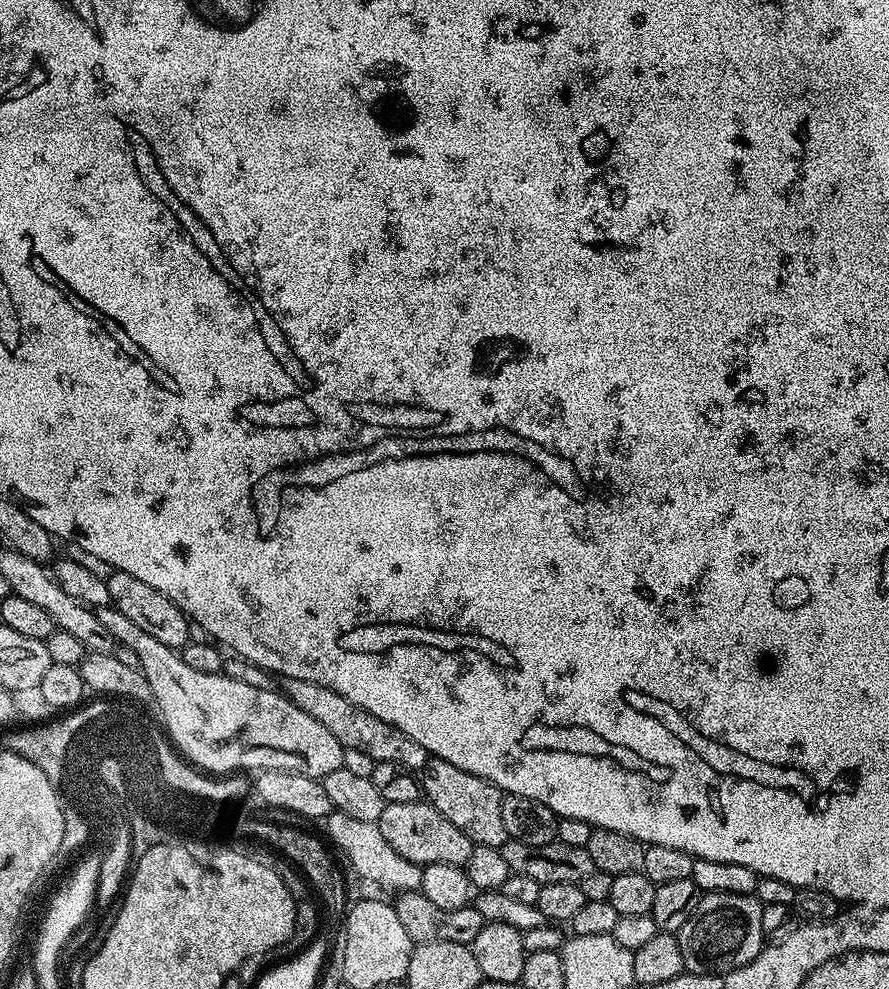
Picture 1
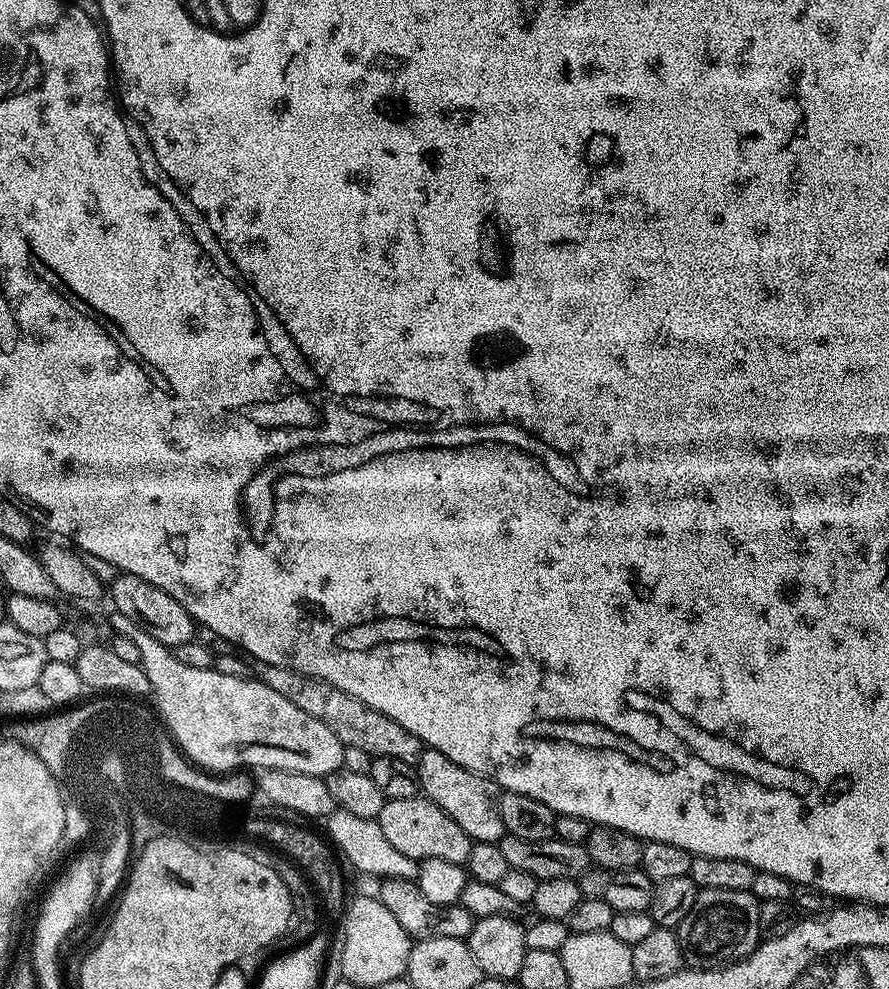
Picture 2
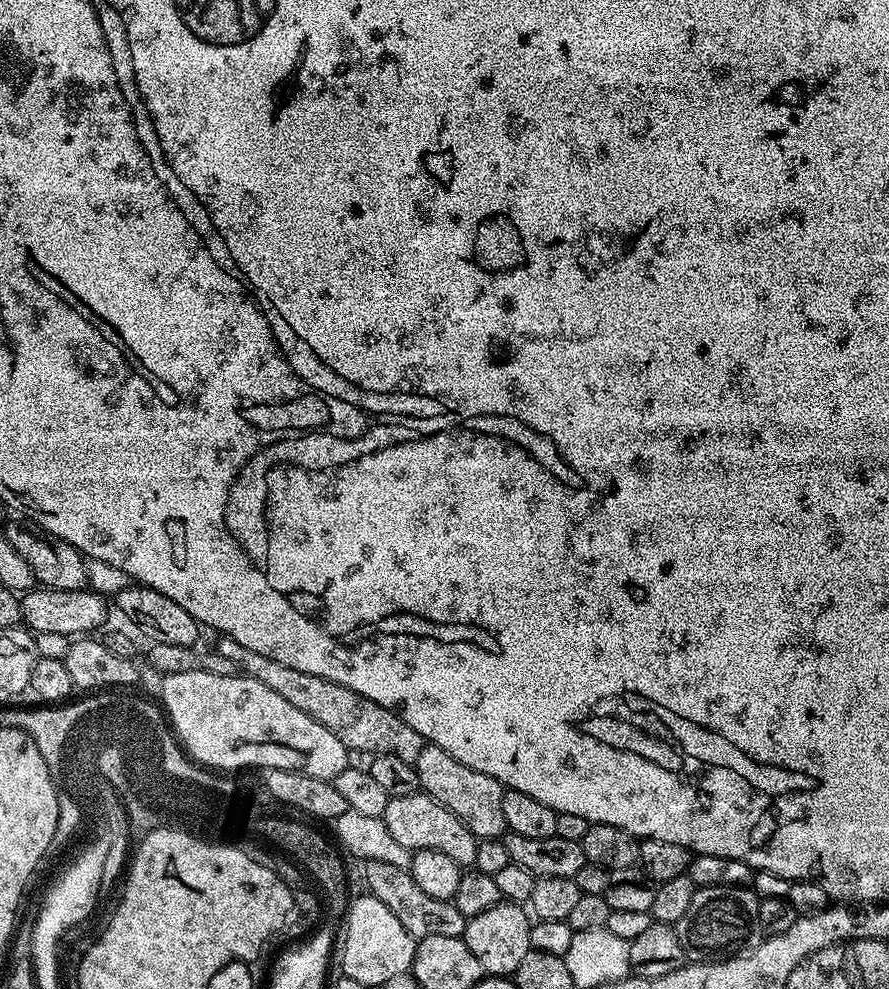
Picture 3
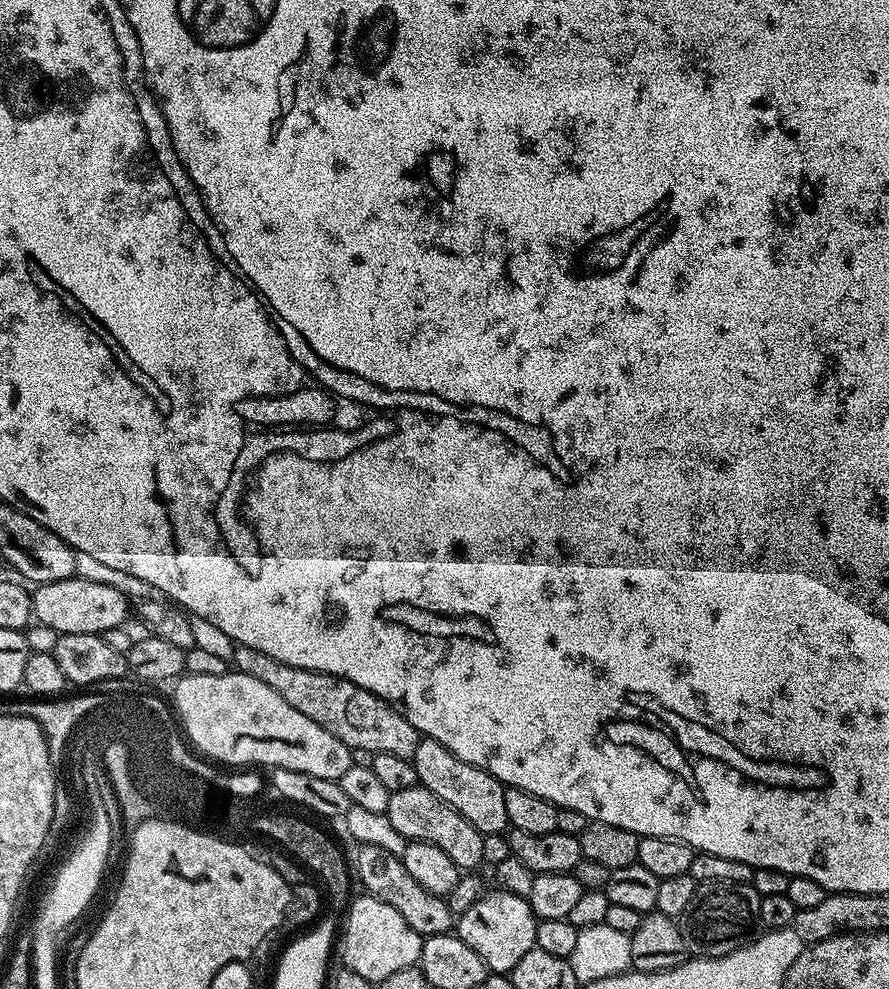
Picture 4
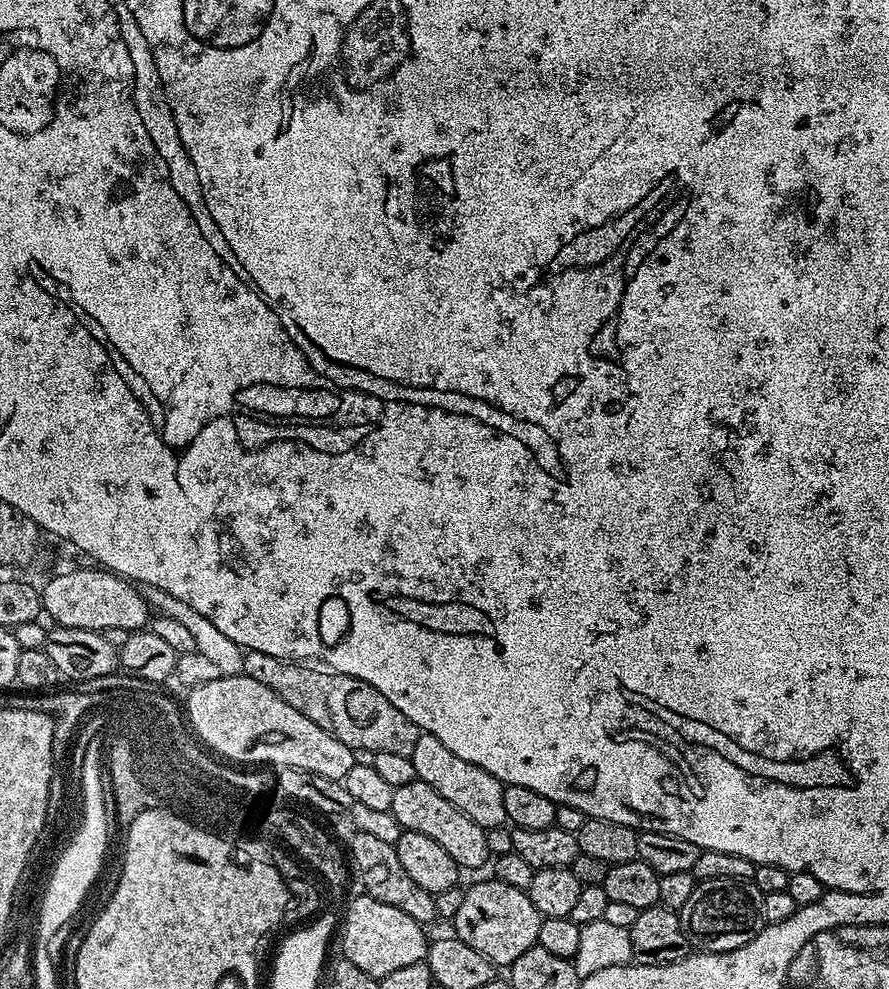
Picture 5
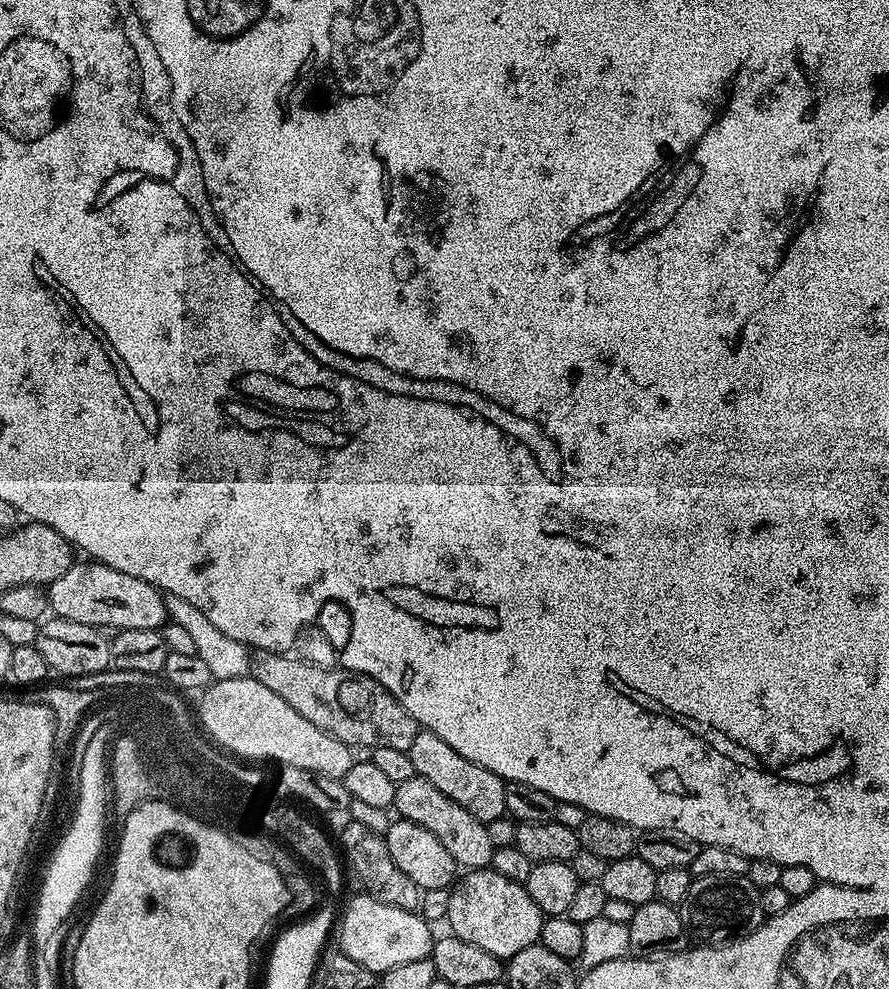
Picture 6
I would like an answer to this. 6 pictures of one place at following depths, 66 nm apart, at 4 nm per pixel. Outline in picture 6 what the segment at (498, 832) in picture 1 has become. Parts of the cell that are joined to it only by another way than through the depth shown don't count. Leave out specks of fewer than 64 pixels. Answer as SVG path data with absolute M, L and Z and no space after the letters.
M421 732L414 738L414 742L407 752L410 762L414 762L417 776L426 778L437 790L442 790L446 798L458 802L462 810L474 814L483 824L494 822L506 815L506 781L498 774L486 770L486 766L478 766L478 762L470 762L470 758L462 758L450 742L442 742L438 734Z

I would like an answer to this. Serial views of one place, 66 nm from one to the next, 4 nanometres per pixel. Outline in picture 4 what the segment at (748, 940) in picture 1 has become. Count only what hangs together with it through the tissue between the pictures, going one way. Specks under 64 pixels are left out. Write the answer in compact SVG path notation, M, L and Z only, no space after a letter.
M710 882L697 884L690 906L679 917L680 933L693 957L725 956L756 939L761 931L760 898L751 883Z

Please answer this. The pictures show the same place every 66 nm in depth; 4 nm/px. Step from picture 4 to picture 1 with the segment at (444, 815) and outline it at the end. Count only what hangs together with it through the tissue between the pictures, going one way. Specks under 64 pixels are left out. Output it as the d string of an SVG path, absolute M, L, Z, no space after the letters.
M423 799L414 802L394 802L385 804L378 821L382 835L386 842L406 858L406 862L414 862L418 865L425 864L449 864L463 868L464 863L470 858L472 840L449 822L445 816L438 814L434 806Z

